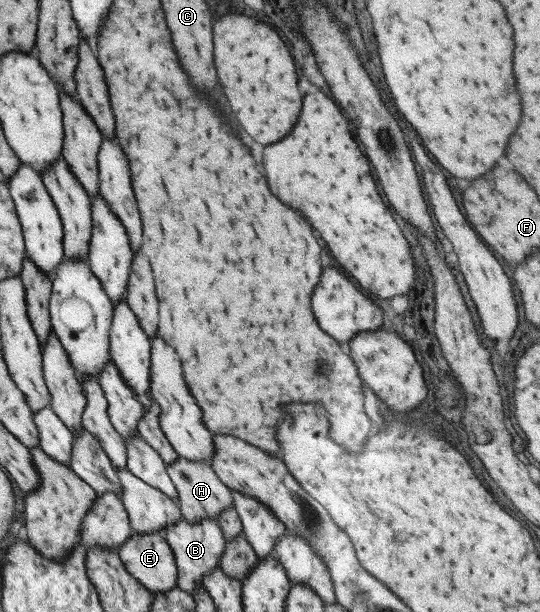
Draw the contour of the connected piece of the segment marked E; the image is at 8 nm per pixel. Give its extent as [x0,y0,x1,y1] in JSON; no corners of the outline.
[118,530,178,595]

